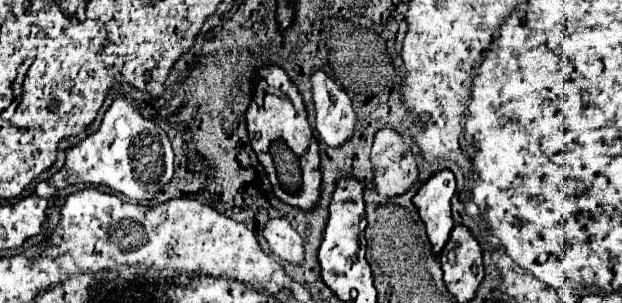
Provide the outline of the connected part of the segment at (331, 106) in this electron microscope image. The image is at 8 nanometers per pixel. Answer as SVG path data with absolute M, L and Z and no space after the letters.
M316 69L312 73L312 97L314 97L314 109L316 109L316 131L318 131L318 135L330 147L342 145L344 139L348 139L352 135L352 127L356 121L356 113L352 111L350 97L322 69Z

